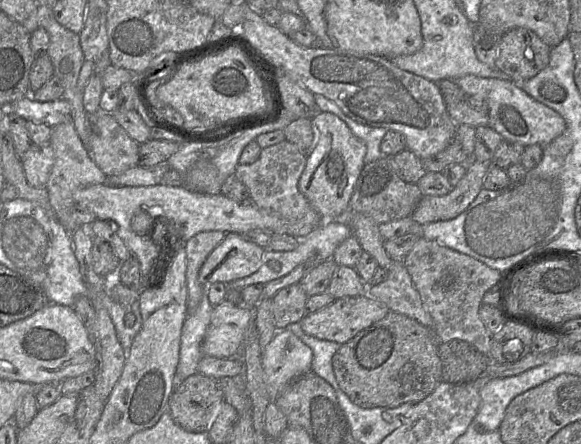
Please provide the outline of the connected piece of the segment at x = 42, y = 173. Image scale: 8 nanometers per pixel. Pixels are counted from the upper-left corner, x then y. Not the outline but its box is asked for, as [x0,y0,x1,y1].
[22,142,55,188]

